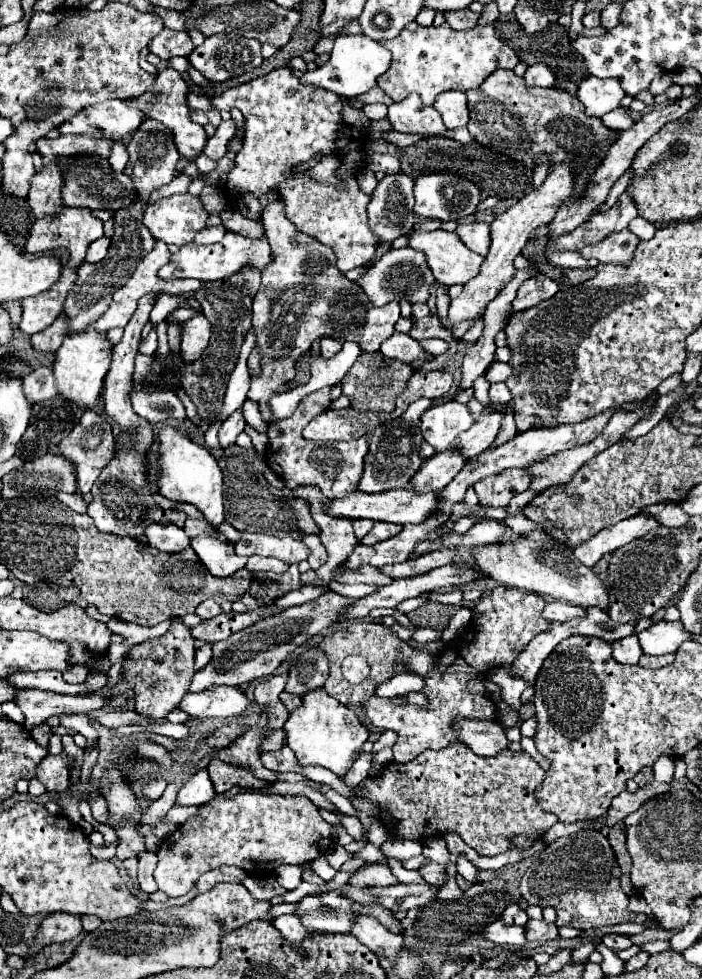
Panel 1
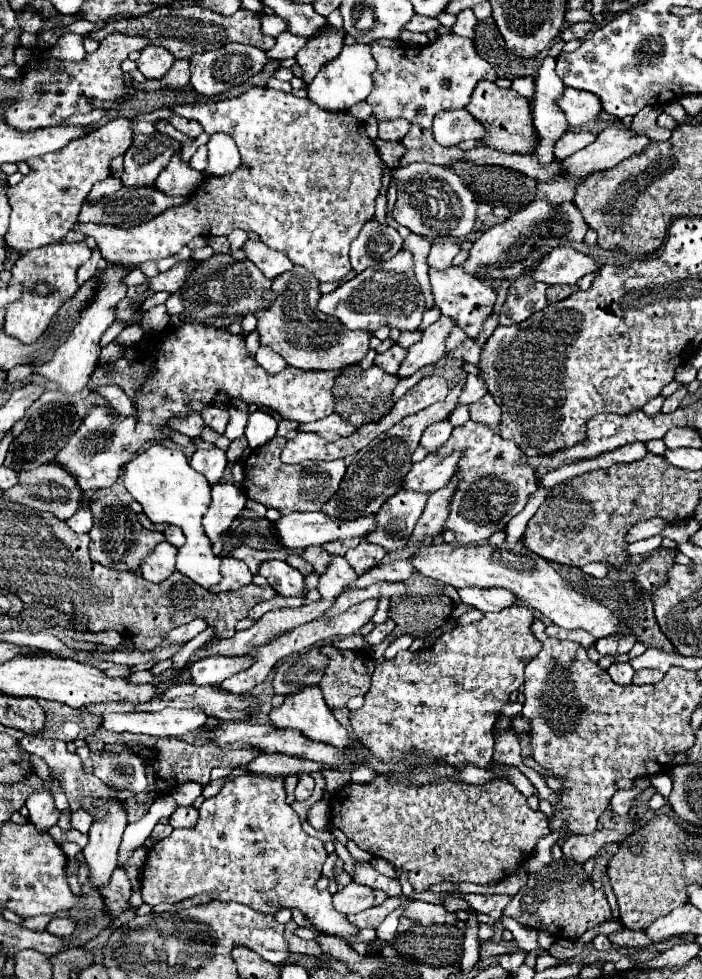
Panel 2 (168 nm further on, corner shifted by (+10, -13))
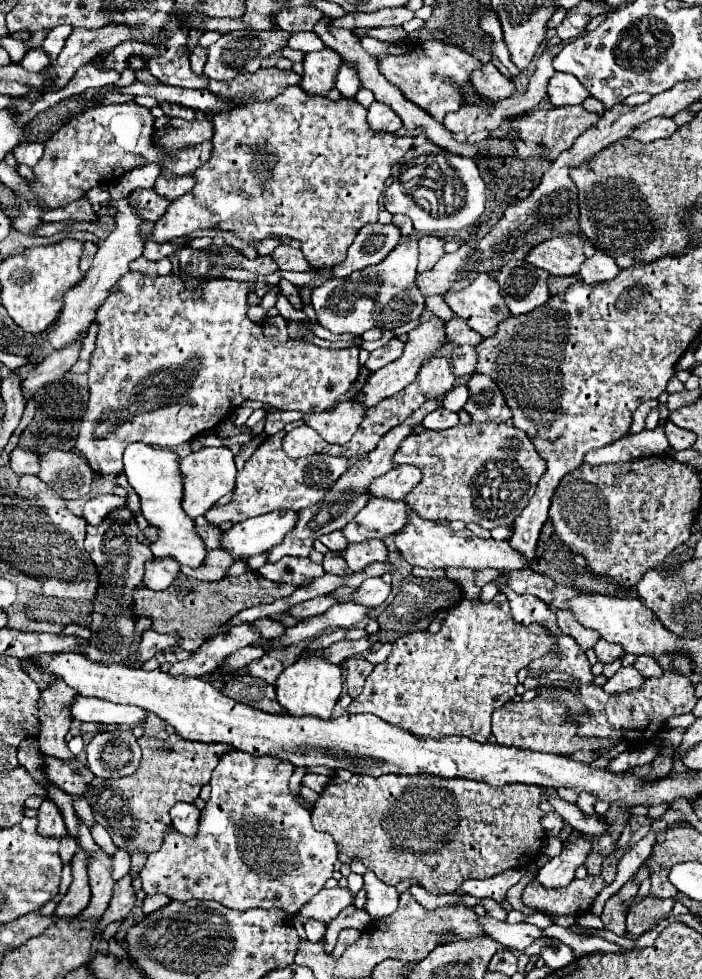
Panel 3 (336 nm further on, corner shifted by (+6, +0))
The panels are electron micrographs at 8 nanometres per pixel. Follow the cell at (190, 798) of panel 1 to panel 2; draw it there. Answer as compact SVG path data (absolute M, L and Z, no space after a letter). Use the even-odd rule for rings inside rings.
M178 806L176 812L170 816L172 828L194 828L198 822L198 810L192 806Z

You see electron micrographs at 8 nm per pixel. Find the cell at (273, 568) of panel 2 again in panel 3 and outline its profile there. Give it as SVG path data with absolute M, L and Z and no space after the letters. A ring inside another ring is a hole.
M284 557L278 563L266 563L258 569L258 573L264 579L278 581L278 583L290 583L294 587L300 587L308 579L316 579L324 575L322 565L312 563L310 559L300 557Z

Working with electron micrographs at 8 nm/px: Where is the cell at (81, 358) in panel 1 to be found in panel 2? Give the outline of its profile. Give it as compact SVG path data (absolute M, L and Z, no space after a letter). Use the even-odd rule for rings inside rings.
M112 262L104 264L102 268L98 268L98 272L96 272L96 292L88 300L86 308L80 312L78 322L72 328L70 336L56 350L54 358L36 370L40 376L46 376L52 382L58 382L60 384L60 392L70 394L70 396L72 394L80 394L82 388L88 384L88 380L90 380L90 376L92 376L92 372L94 372L94 368L98 364L98 356L100 356L98 342L100 342L100 336L104 334L104 330L108 326L112 326L112 322L116 318L116 306L126 296L124 280L130 274L130 270L132 268L128 268L128 266L116 266Z

